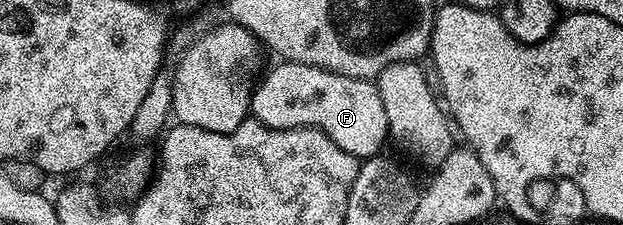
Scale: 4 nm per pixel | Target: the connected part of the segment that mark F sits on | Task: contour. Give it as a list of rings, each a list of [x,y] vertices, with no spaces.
[[[281,61],[278,64],[278,67],[271,68],[269,72],[266,70],[265,80],[263,80],[263,75],[260,82],[253,88],[252,118],[271,129],[295,129],[296,127],[319,129],[327,133],[327,137],[331,137],[331,141],[335,141],[339,149],[351,153],[358,161],[372,159],[373,156],[382,154],[381,146],[389,139],[389,126],[387,125],[387,112],[383,109],[383,97],[379,97],[376,82],[343,77],[339,73],[331,73],[327,69],[319,69],[302,63]]]

